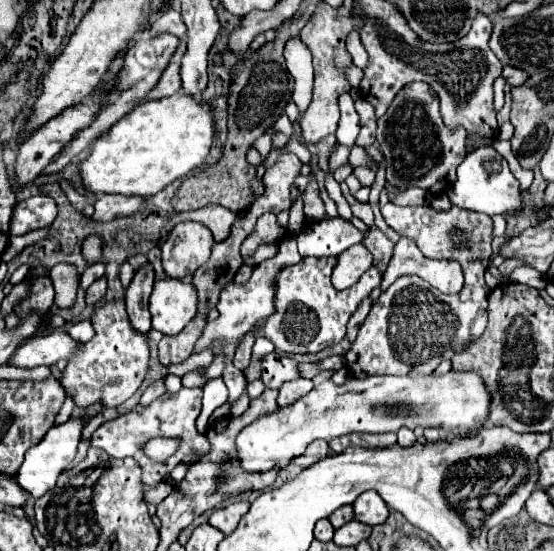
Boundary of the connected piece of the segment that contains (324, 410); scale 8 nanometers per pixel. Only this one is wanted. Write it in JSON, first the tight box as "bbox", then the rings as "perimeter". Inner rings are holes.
{"bbox":[236,371,490,473],"perimeter":[[[450,371],[446,375],[426,375],[426,377],[366,377],[356,379],[350,377],[342,385],[334,385],[332,381],[324,381],[322,385],[314,387],[308,395],[296,399],[288,407],[276,407],[272,413],[266,413],[258,417],[254,423],[246,425],[242,433],[236,437],[236,459],[240,461],[240,467],[248,473],[264,473],[270,469],[284,469],[288,461],[302,455],[306,447],[316,441],[324,439],[330,441],[340,435],[348,435],[352,431],[356,433],[384,433],[384,431],[398,431],[400,427],[408,429],[432,429],[440,427],[448,431],[452,437],[470,437],[480,431],[480,427],[486,423],[490,411],[490,393],[486,389],[486,383],[480,375],[468,371],[468,373],[456,373]]]}

